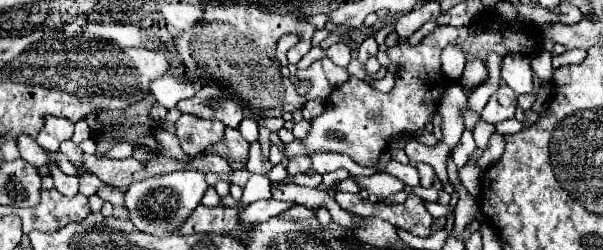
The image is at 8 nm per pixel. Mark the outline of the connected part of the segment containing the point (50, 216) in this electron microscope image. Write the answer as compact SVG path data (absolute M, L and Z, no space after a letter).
M43 190L41 202L35 208L23 210L25 220L25 234L39 230L39 232L55 232L65 228L71 222L85 220L89 216L89 202L85 196L77 194L75 198L67 198L61 192Z

